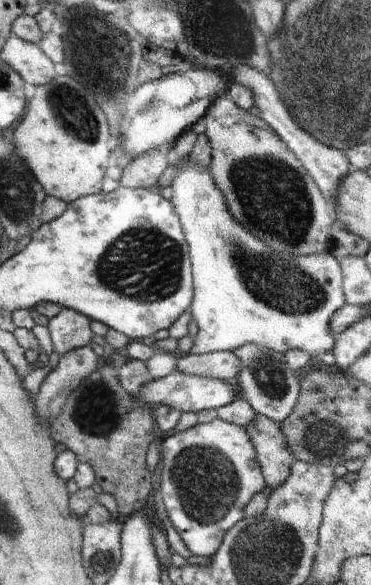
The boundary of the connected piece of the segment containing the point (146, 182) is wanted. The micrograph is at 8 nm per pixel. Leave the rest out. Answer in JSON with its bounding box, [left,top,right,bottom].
[120,150,166,188]

